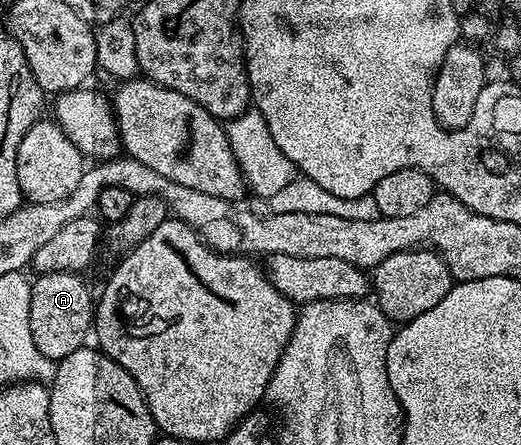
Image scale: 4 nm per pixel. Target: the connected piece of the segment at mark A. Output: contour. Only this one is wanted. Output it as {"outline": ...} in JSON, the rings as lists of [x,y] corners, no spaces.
{"outline":[[[41,273],[32,281],[30,291],[30,336],[34,338],[34,347],[46,355],[54,363],[66,359],[66,355],[74,355],[74,351],[85,348],[87,339],[94,329],[94,293],[88,290],[85,278],[79,273]]]}

